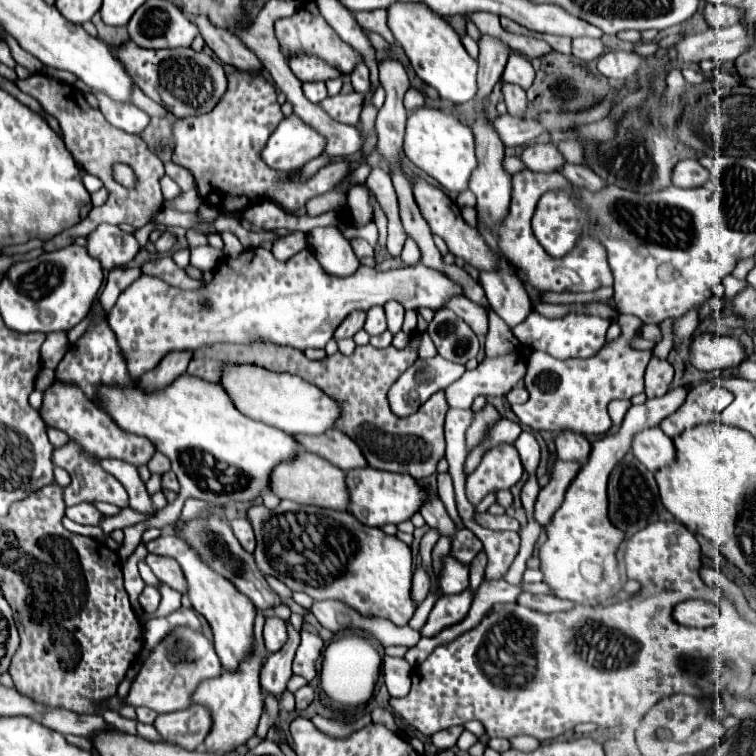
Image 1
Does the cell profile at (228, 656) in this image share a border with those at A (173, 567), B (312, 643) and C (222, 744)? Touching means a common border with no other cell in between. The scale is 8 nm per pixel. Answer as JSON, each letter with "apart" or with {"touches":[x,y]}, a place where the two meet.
{"A":{"touches":[177,563]},"B":"apart","C":{"touches":[240,665]}}

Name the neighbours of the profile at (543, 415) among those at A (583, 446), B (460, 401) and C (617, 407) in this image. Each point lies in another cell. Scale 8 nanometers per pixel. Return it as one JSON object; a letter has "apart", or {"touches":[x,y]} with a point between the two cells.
{"A":{"touches":[571,429]},"B":{"touches":[525,371]},"C":{"touches":[607,408]}}

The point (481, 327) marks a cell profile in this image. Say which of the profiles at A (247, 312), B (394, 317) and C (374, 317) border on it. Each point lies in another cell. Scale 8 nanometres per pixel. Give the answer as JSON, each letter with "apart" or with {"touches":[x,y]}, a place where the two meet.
{"A":{"touches":[451,298]},"B":"apart","C":"apart"}

